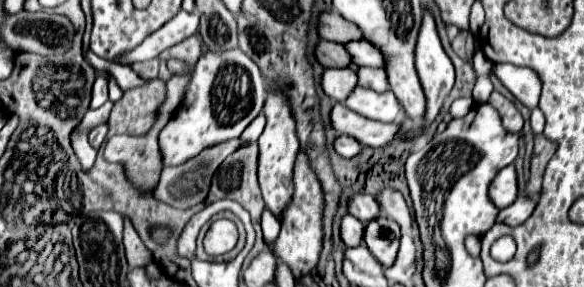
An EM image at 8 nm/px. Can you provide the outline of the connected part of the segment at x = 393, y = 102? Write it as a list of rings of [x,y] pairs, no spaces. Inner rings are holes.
[[[357,87],[349,99],[345,101],[345,105],[367,117],[367,119],[375,119],[375,121],[383,121],[383,123],[391,123],[397,119],[399,115],[399,101],[393,97],[391,91],[385,91],[385,93],[377,93],[373,89],[363,89],[363,87]]]

